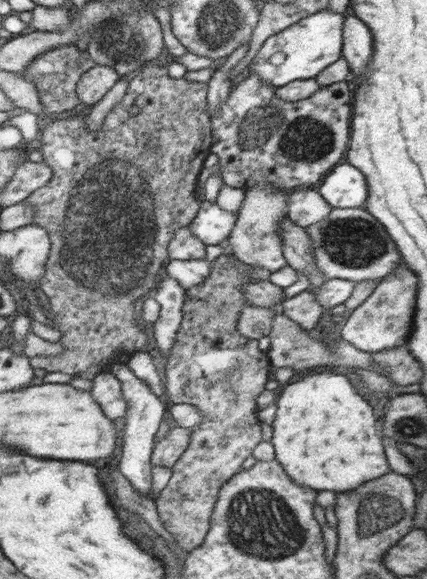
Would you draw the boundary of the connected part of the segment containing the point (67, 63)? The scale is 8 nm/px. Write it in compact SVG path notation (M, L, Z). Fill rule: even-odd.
M81 45L60 46L39 56L23 73L23 79L35 83L46 115L66 116L73 114L75 107L81 105L82 100L78 97L79 83L82 82L83 74L87 74L87 71L96 66L88 52L82 50Z

